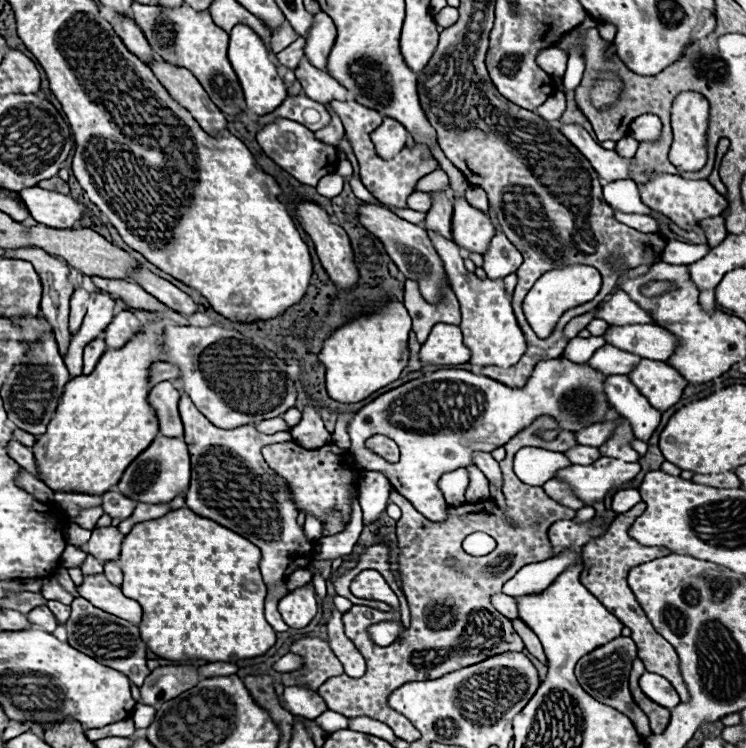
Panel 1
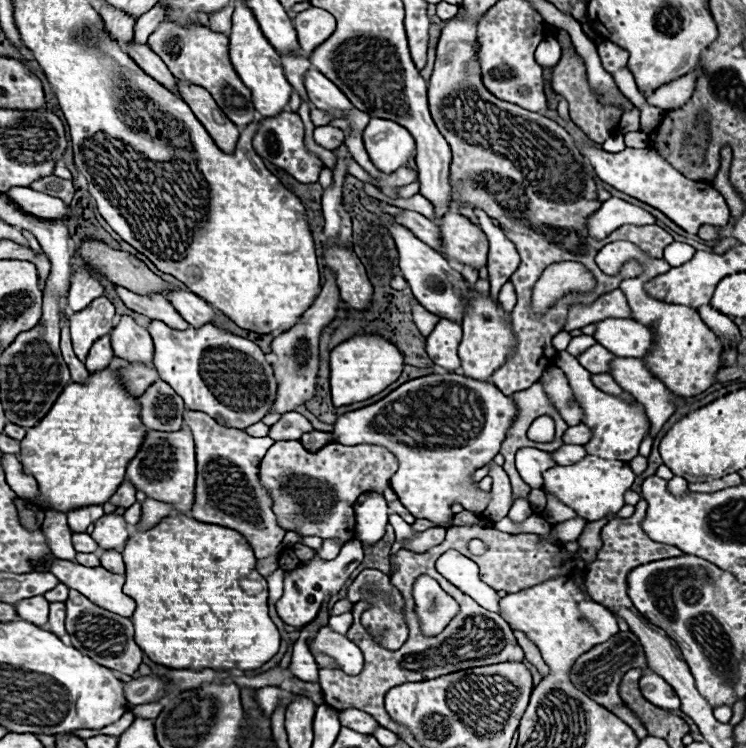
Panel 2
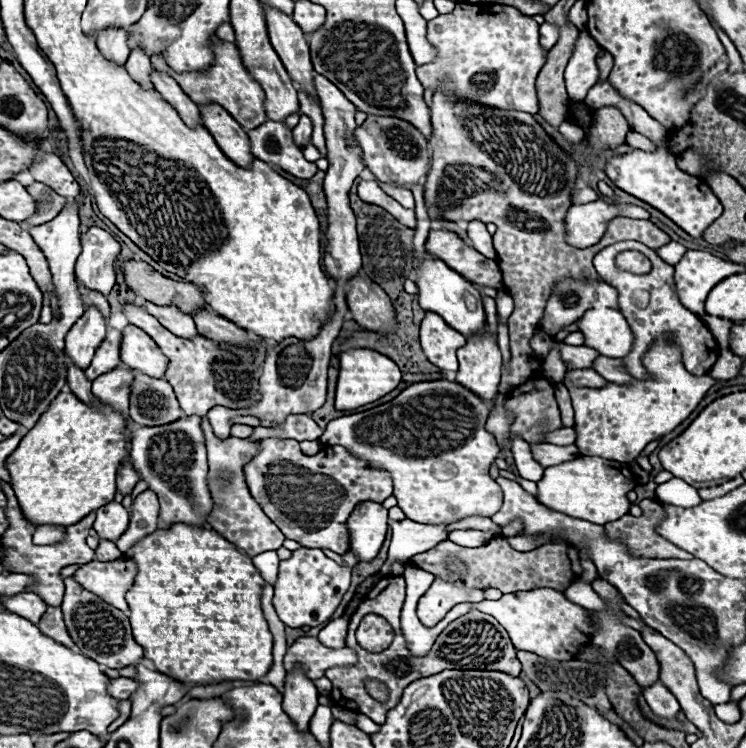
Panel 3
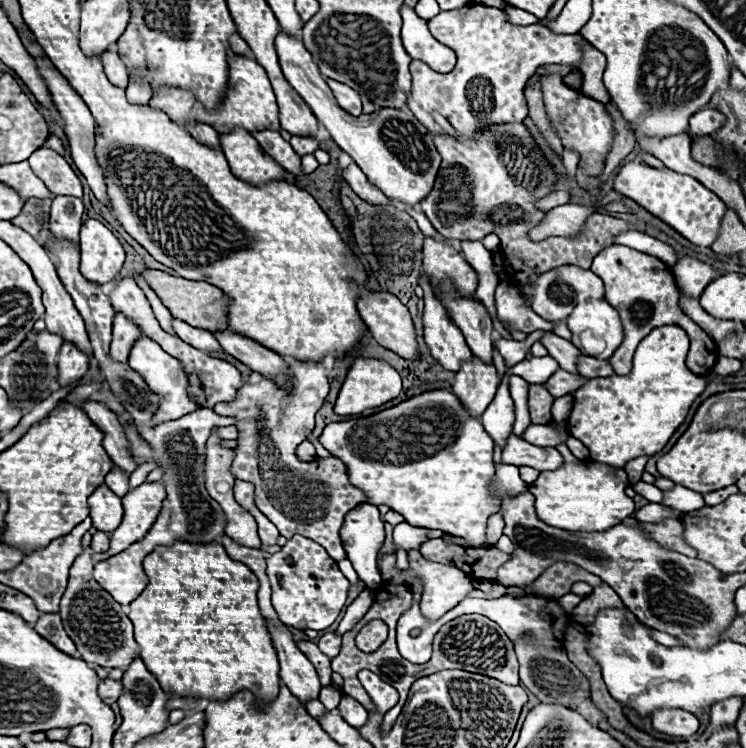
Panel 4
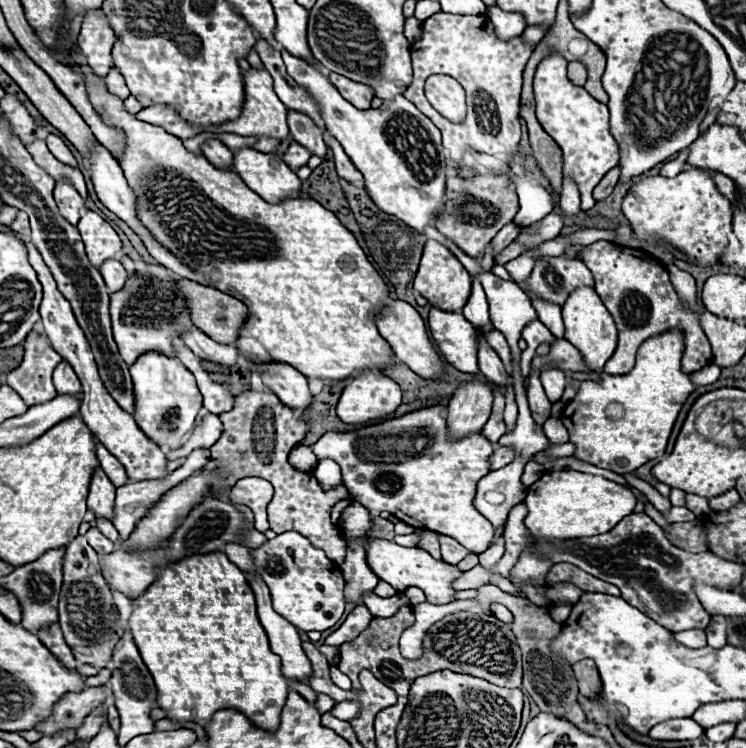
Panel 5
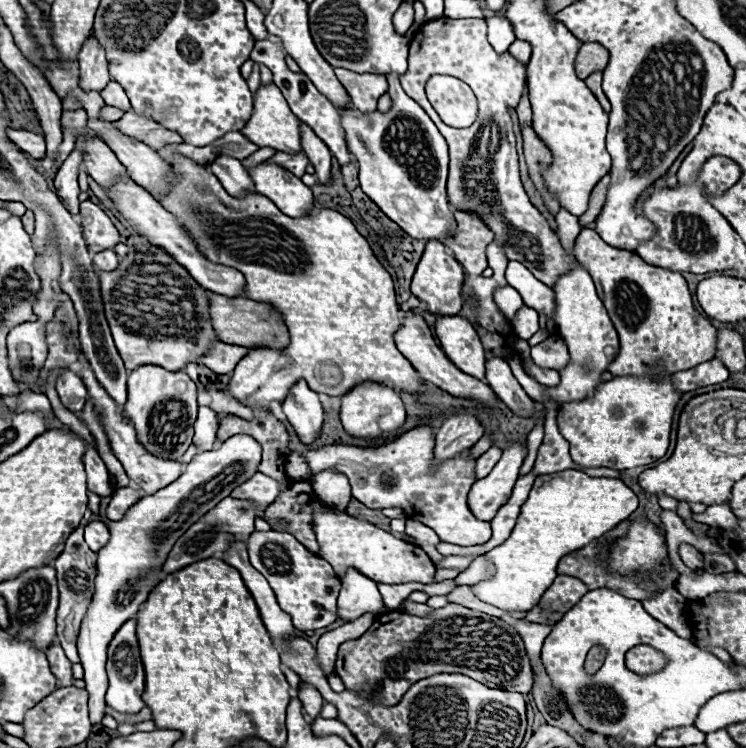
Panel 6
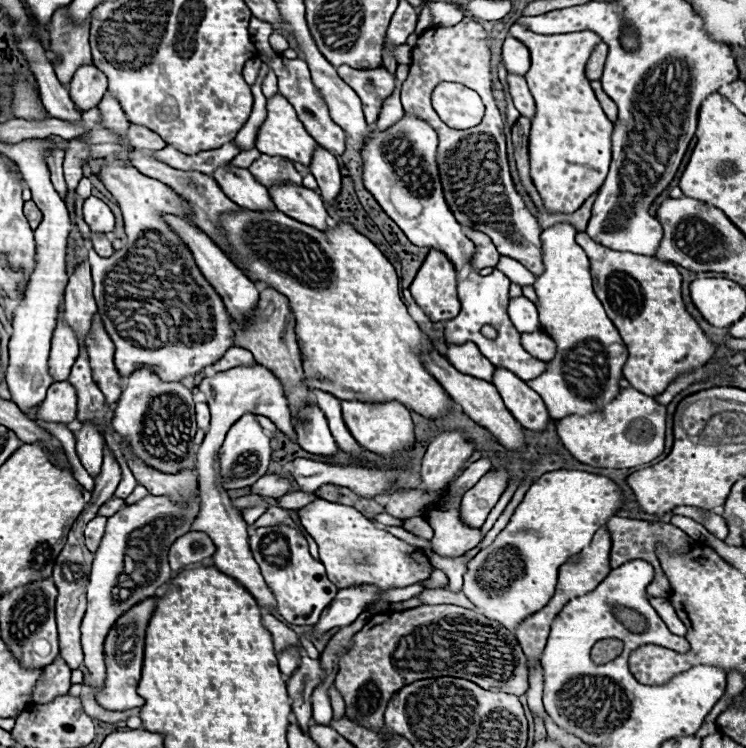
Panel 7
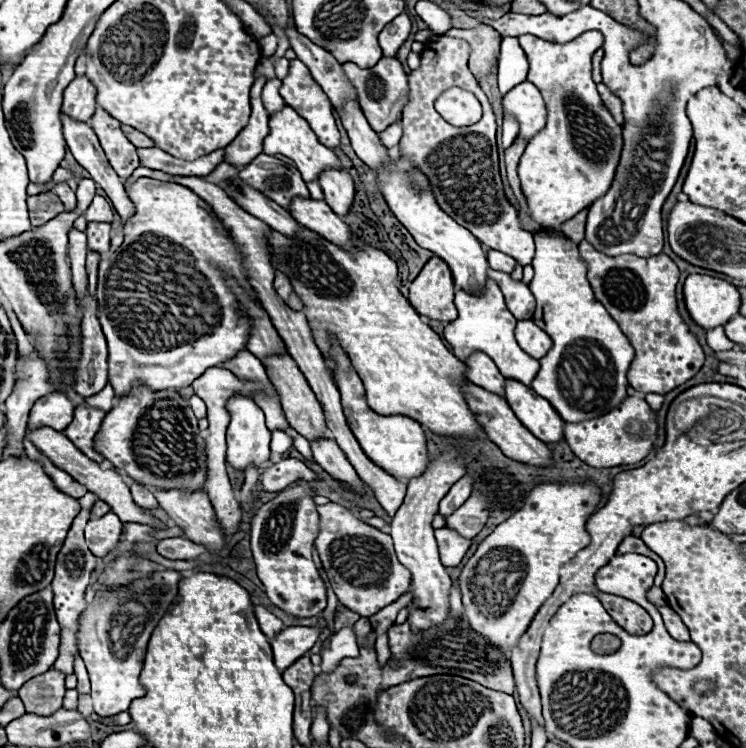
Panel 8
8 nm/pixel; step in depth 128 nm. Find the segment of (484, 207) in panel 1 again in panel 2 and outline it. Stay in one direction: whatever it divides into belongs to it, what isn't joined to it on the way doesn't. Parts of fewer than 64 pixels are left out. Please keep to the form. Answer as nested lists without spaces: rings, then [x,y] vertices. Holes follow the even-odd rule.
[[[474,208],[479,224],[488,236],[490,252],[488,252],[488,278],[490,278],[490,294],[494,300],[498,300],[500,288],[504,282],[510,280],[512,272],[520,266],[520,256],[516,252],[516,246],[504,236],[504,232],[496,230],[490,216],[486,212]]]

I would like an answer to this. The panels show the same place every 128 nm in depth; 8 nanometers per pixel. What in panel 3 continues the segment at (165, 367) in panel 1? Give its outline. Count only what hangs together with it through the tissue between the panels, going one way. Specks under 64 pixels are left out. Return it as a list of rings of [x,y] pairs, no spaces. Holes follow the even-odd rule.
[[[118,366],[112,372],[106,372],[92,382],[92,394],[102,402],[110,404],[112,408],[118,408],[124,414],[128,414],[132,380],[134,380],[132,370]]]

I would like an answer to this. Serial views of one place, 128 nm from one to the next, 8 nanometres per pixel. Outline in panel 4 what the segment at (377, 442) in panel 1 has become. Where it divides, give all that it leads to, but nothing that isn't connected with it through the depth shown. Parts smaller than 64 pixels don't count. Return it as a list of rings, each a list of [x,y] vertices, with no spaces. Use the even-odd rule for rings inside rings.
[[[290,356],[282,358],[290,366],[290,390],[278,386],[274,380],[262,378],[256,386],[242,386],[234,402],[218,404],[220,416],[234,416],[238,420],[236,428],[240,430],[230,470],[234,478],[254,484],[256,506],[276,524],[282,536],[308,536],[324,546],[334,560],[342,560],[346,552],[338,530],[344,516],[368,498],[360,488],[348,484],[348,470],[340,458],[330,454],[328,458],[316,457],[311,462],[298,460],[296,446],[304,442],[304,430],[314,428],[314,414],[328,396],[328,378],[322,360],[310,364],[310,360],[300,362],[290,360]]]

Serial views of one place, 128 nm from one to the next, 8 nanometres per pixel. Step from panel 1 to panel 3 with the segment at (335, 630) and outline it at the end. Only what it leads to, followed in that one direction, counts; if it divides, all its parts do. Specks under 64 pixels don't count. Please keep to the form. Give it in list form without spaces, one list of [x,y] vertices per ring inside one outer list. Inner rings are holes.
[[[304,636],[298,638],[294,642],[294,646],[288,648],[286,656],[284,656],[284,666],[290,670],[296,664],[300,664],[300,668],[304,668],[304,674],[312,680],[324,676],[324,672],[332,666],[350,666],[356,664],[356,654],[354,650],[348,647],[344,648],[326,648],[324,644],[320,644],[320,640],[316,636]]]

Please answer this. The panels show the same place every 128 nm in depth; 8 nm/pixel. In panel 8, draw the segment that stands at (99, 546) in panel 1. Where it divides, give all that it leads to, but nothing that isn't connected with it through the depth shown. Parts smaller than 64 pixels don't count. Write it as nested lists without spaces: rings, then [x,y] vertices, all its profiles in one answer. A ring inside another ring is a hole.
[[[82,404],[74,410],[74,420],[64,430],[64,434],[76,444],[76,448],[80,448],[80,452],[84,452],[90,460],[96,460],[98,464],[104,462],[104,456],[100,456],[100,452],[96,452],[94,438],[100,432],[100,424],[102,424],[104,416],[106,414],[102,410]]]

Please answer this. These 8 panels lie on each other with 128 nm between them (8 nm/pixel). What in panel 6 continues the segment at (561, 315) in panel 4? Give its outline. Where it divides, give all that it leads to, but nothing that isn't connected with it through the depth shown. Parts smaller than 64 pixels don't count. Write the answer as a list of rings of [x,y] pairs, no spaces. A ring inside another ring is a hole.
[[[436,18],[420,26],[410,42],[410,70],[400,78],[402,88],[416,100],[442,132],[450,148],[448,198],[460,210],[476,212],[502,242],[508,260],[522,262],[540,282],[552,288],[564,272],[576,268],[576,260],[564,254],[556,232],[548,226],[540,210],[528,200],[518,172],[516,138],[510,108],[520,102],[526,82],[526,66],[510,52],[498,54],[486,40],[486,22],[478,18]],[[432,74],[448,74],[472,86],[478,100],[478,116],[470,128],[446,126],[426,100],[424,84]]]

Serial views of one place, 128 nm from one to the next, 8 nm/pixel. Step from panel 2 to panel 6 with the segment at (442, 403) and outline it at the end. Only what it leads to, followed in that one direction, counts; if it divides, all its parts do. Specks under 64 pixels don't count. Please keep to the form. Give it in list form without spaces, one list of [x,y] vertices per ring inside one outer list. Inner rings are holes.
[[[420,424],[376,446],[324,444],[318,450],[306,452],[306,460],[312,476],[326,468],[336,468],[346,474],[352,486],[352,496],[368,508],[400,508],[408,520],[432,528],[442,542],[458,546],[484,544],[492,536],[490,522],[476,520],[466,502],[468,490],[476,482],[476,460],[468,450],[460,452],[456,460],[448,460],[448,464],[432,464],[432,436],[434,428],[430,424]]]

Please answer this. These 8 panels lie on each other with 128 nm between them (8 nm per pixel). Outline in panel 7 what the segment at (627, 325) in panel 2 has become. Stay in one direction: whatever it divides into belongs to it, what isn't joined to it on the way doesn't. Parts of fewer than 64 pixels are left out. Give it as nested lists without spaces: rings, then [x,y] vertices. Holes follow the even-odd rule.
[[[568,222],[544,230],[544,274],[536,276],[534,290],[538,296],[540,324],[556,340],[556,358],[548,362],[546,372],[526,384],[544,400],[550,418],[558,420],[568,414],[590,414],[602,410],[618,394],[618,380],[628,358],[626,346],[606,316],[594,294],[590,264],[584,250],[574,242],[574,226]]]

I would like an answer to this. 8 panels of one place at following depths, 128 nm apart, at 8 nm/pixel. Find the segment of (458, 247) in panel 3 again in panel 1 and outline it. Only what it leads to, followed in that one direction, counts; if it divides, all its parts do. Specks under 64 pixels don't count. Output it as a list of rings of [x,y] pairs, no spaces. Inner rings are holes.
[[[464,196],[454,200],[454,216],[452,216],[452,238],[458,246],[484,254],[488,240],[496,234],[496,228],[488,214],[470,206]]]

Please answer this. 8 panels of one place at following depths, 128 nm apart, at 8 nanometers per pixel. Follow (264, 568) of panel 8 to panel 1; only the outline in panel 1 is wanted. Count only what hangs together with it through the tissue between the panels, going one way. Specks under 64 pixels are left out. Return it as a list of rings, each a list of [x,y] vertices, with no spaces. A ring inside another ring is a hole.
[[[306,584],[304,588],[286,594],[278,602],[278,612],[282,614],[282,620],[290,628],[304,628],[306,624],[310,624],[310,620],[316,616],[316,610],[318,606],[316,606],[312,584]]]

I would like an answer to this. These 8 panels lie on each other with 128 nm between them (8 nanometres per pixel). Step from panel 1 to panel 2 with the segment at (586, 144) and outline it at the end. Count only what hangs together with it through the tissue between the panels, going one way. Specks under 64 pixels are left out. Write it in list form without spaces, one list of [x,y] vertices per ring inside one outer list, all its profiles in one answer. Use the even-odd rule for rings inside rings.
[[[582,146],[582,154],[590,160],[590,164],[596,170],[596,176],[610,184],[612,188],[642,200],[648,206],[658,208],[662,214],[666,214],[674,224],[678,224],[682,230],[696,234],[702,224],[712,226],[724,226],[730,220],[730,210],[722,198],[722,194],[712,188],[710,182],[704,180],[688,180],[680,172],[676,172],[662,156],[654,154],[650,148],[626,148],[622,152],[610,154],[602,148],[594,146]]]

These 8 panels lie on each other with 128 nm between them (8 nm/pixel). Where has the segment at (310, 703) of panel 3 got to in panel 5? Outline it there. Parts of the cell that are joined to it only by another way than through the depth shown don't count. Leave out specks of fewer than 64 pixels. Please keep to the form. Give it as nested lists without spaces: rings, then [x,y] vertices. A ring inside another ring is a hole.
[[[250,578],[250,586],[256,594],[258,618],[268,632],[272,652],[280,656],[280,662],[282,662],[280,670],[282,670],[284,678],[300,680],[300,682],[308,684],[308,676],[312,676],[312,664],[300,646],[302,640],[298,636],[298,630],[286,618],[282,618],[280,614],[274,612],[272,598],[270,598],[270,592],[264,582]]]

